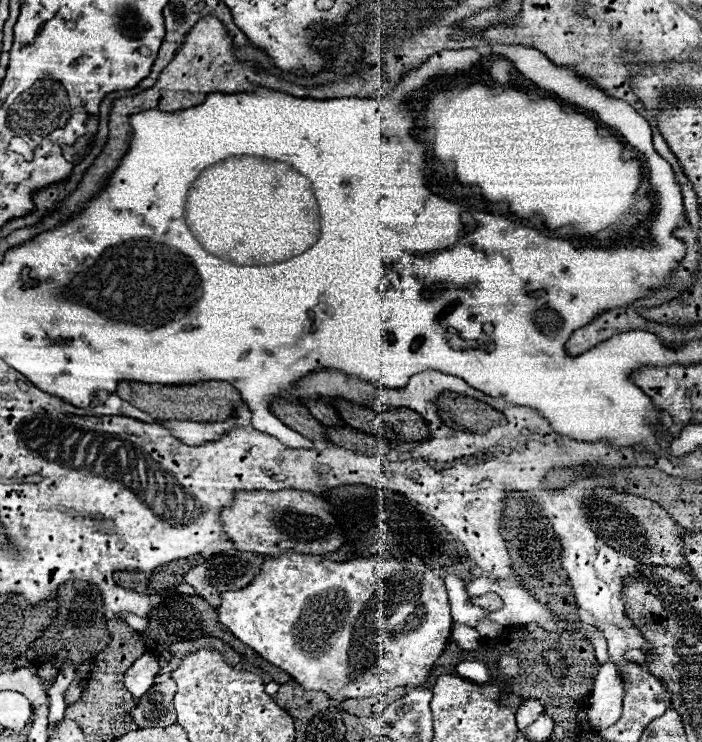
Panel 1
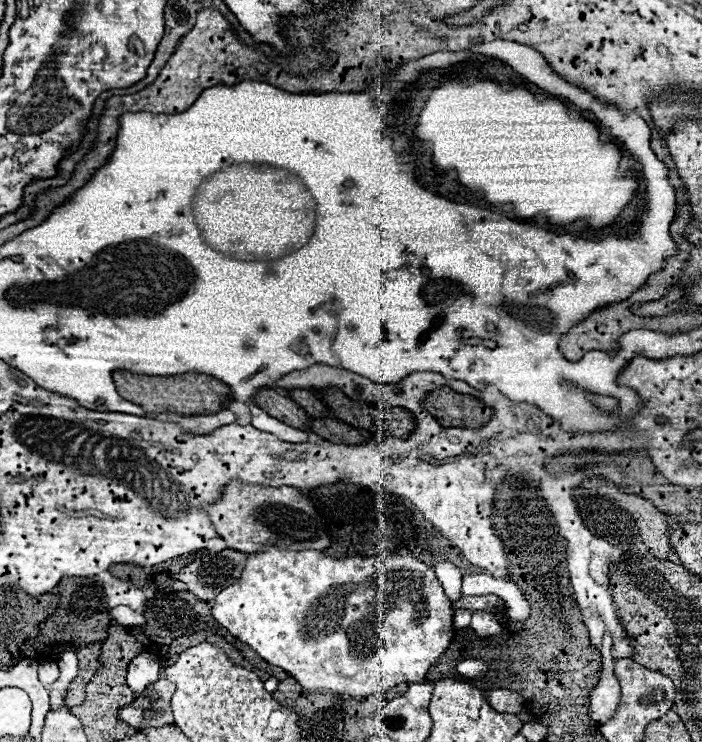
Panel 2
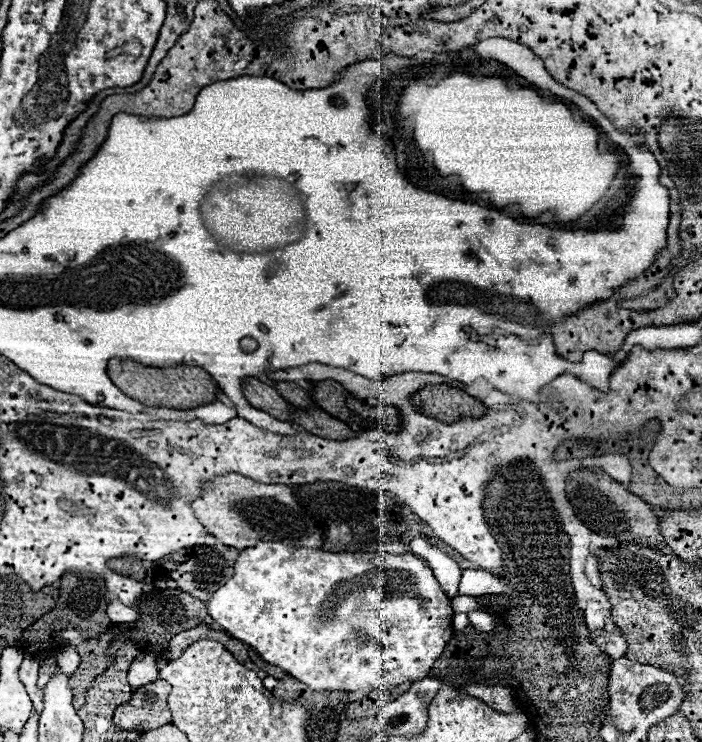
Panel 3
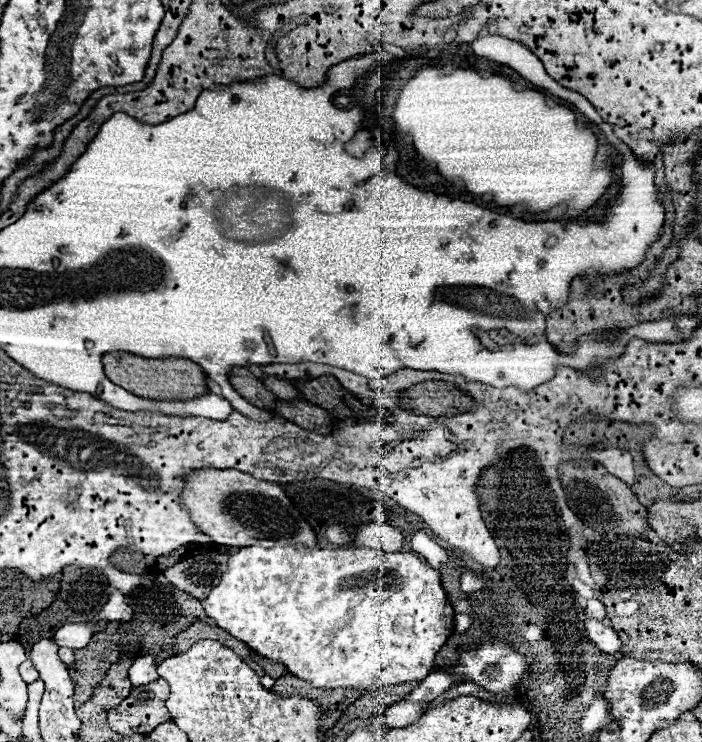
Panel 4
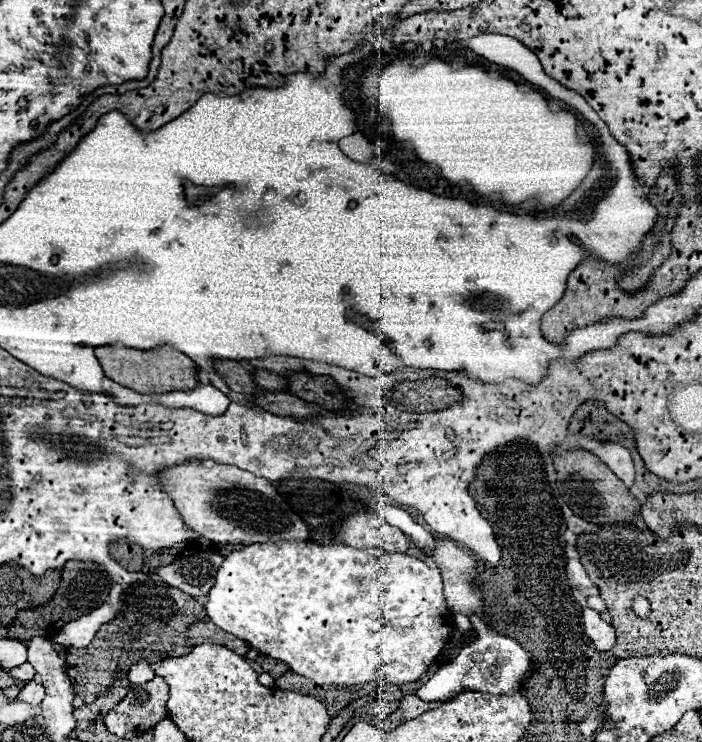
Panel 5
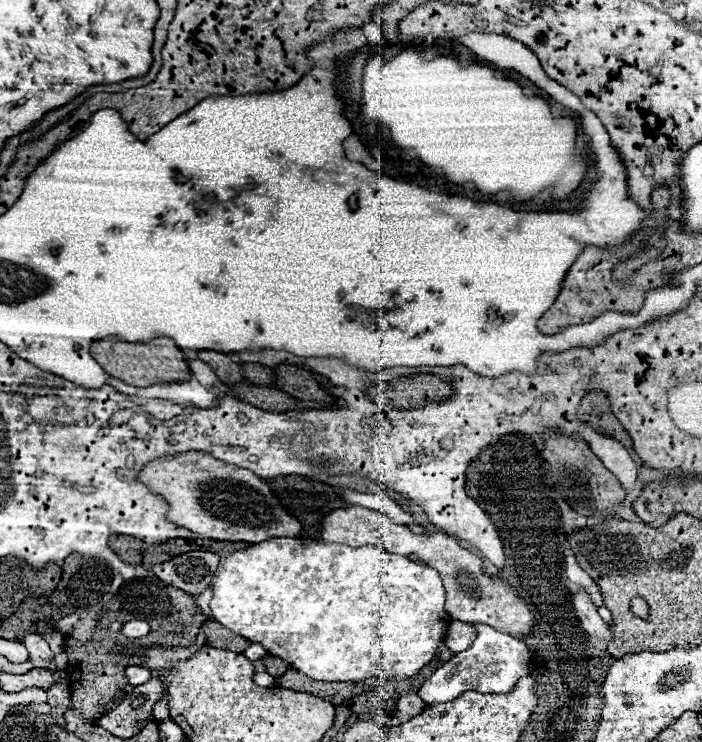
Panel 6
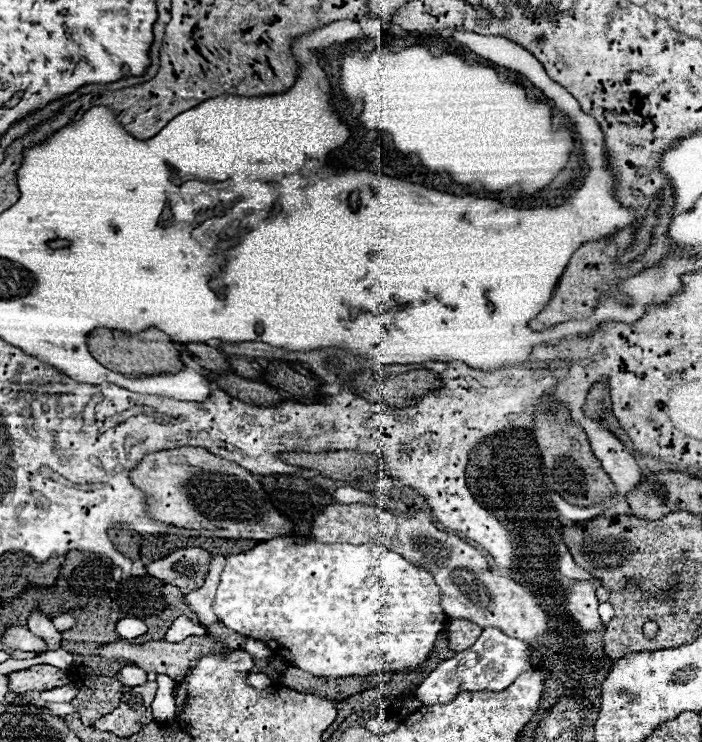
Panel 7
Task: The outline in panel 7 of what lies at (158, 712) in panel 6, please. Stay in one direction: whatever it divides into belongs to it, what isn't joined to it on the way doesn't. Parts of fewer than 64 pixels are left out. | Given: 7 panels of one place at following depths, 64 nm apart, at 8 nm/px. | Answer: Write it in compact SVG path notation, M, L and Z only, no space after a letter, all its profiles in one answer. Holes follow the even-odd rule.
M166 674L157 676L158 690L155 701L152 702L152 714L156 722L170 722L174 720L174 698L172 690L176 686L174 680L170 680Z

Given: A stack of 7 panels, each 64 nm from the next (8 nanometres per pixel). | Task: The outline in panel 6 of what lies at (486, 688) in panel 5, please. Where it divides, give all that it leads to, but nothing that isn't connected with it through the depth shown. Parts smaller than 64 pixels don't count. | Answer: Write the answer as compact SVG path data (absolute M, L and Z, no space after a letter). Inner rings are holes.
M474 624L478 638L464 652L458 652L446 664L442 664L418 690L418 696L424 702L440 704L458 698L466 690L488 692L488 694L508 694L514 690L516 682L530 670L530 650L518 638L502 634L486 624Z

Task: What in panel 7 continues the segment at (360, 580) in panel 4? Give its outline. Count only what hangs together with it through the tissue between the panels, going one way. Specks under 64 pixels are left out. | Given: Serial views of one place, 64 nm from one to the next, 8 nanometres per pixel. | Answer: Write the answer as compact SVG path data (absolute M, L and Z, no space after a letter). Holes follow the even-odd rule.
M278 536L268 542L260 542L258 546L254 546L252 550L246 550L242 554L228 556L226 566L220 574L220 584L218 584L216 598L214 598L214 614L226 628L230 628L238 634L244 634L248 638L264 642L272 652L282 656L288 664L298 666L300 670L306 670L308 674L328 676L328 678L374 676L378 672L412 672L412 670L416 670L416 666L426 662L426 658L430 656L430 652L434 648L438 634L444 630L444 624L446 624L446 616L440 606L440 590L438 590L438 584L434 582L434 576L428 570L414 566L412 562L404 560L400 554L388 550L382 544L374 544L374 542L366 542L360 546L322 544L322 542L316 542L310 538L302 538L302 536Z

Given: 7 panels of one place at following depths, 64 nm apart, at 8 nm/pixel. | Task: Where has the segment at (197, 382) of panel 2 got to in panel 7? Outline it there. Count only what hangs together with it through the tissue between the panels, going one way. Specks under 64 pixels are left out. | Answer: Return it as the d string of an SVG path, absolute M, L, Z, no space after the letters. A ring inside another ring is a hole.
M96 330L96 334L90 334L88 338L90 354L112 372L120 372L126 376L156 376L156 374L174 374L182 370L180 352L174 346L174 342L160 330L146 330L136 336L122 334L118 330Z

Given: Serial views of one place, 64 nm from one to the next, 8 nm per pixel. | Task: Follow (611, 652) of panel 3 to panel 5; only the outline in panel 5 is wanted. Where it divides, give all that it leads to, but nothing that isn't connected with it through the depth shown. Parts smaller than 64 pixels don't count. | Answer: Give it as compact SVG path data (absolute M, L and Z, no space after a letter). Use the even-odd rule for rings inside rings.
M582 608L586 636L594 642L594 646L602 652L608 652L616 644L614 628L602 620L602 616L590 608Z

